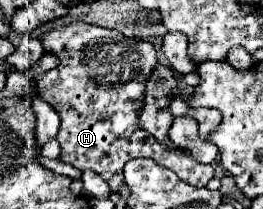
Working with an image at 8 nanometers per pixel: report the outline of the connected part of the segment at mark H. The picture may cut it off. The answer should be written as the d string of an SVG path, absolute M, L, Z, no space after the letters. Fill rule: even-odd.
M71 22L63 28L41 34L45 54L57 56L59 64L35 78L39 96L49 102L61 116L57 140L61 144L59 160L75 166L77 170L97 172L113 192L123 184L121 168L127 160L145 156L173 170L183 182L191 186L207 186L213 178L213 166L201 164L185 148L167 148L149 132L139 126L139 112L143 108L145 80L157 64L155 46L125 38L117 30L99 28L87 22ZM175 152L175 154L173 154Z

